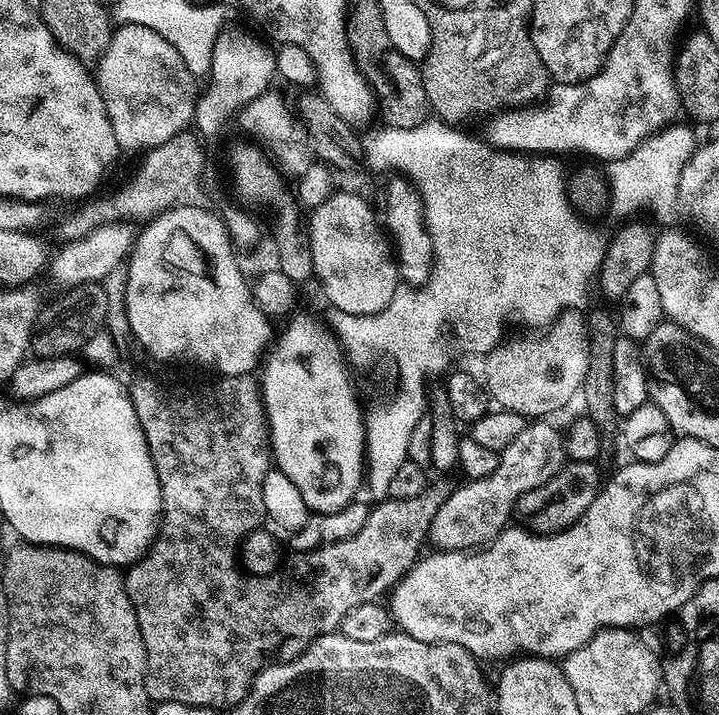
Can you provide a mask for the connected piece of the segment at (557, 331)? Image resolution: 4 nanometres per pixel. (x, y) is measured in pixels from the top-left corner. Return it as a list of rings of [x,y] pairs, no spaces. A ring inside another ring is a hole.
[[[565,310],[547,325],[541,336],[525,340],[508,340],[496,345],[483,357],[482,383],[489,397],[505,412],[525,418],[544,418],[547,412],[579,393],[586,378],[588,353],[588,321],[580,310]]]

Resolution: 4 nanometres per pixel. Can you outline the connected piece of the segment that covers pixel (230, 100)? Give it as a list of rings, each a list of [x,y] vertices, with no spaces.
[[[225,25],[213,44],[211,68],[208,73],[208,88],[196,101],[193,125],[203,140],[219,136],[228,120],[235,117],[245,105],[260,97],[271,87],[276,78],[276,54],[270,47],[250,48],[249,34],[236,27]]]

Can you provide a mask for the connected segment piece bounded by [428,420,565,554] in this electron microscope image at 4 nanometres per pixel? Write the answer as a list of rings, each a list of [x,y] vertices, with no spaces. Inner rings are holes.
[[[534,420],[527,423],[522,432],[514,438],[513,442],[503,448],[500,452],[498,470],[486,478],[477,480],[468,480],[464,485],[453,487],[451,494],[442,502],[438,514],[434,514],[432,524],[428,528],[428,540],[433,549],[441,552],[463,552],[465,554],[479,550],[492,543],[505,528],[509,527],[510,517],[513,515],[516,507],[516,499],[526,490],[534,490],[542,482],[546,482],[548,476],[553,476],[560,468],[565,459],[563,450],[563,435],[546,420]]]

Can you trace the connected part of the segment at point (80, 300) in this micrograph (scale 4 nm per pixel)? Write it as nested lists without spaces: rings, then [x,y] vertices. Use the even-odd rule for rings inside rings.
[[[100,282],[76,285],[73,288],[61,291],[60,297],[53,304],[45,303],[40,310],[36,324],[33,326],[31,355],[44,359],[79,353],[85,347],[87,341],[92,339],[95,332],[105,327],[104,319],[108,316],[108,296],[104,293],[104,286]]]

